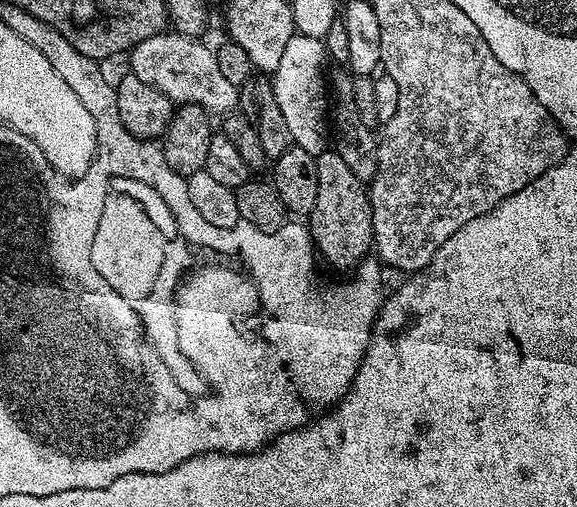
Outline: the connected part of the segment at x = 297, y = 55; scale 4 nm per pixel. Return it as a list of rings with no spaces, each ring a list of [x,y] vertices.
[[[294,34],[283,50],[279,66],[271,74],[271,95],[278,103],[279,110],[283,112],[294,145],[314,154],[320,154],[327,148],[327,96],[325,104],[325,96],[321,93],[321,67],[324,66],[325,60],[327,61],[326,46],[320,39]]]

